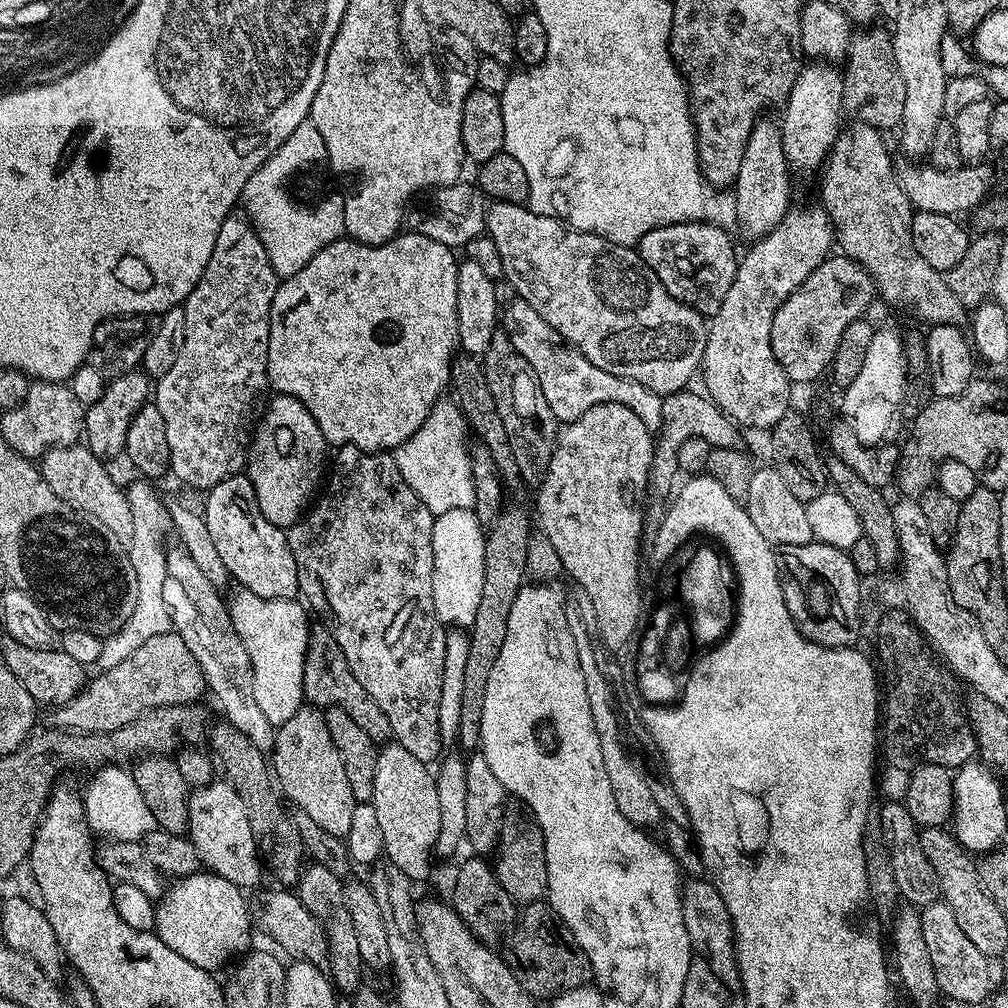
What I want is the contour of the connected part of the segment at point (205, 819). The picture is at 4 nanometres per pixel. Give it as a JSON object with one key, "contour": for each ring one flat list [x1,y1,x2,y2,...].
{"contour":[[205,784,189,795,186,835,198,850,200,863,207,871,220,875,243,890,249,890,259,882,262,856,258,851,258,838,252,832,250,818,246,818,246,806,242,806,242,798,238,798,231,784]]}

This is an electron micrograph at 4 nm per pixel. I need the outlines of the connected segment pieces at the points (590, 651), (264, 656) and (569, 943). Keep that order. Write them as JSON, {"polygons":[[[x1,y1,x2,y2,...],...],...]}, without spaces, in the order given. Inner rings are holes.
{"polygons":[[[575,606,568,608,566,626,570,626,570,634,574,634,574,646,578,650,578,666,582,666,582,678,586,682,586,698,590,701,590,714,594,718,594,730,598,730,598,746,602,746,602,766,606,766,606,775,610,778,610,786,614,790,614,802,618,802,618,810,635,828,652,830,656,823,661,823,662,817,658,810,658,802,654,802,650,789,646,786,646,778,642,778,640,767,630,755,622,735,622,725,617,709,612,709,614,689,602,674,600,669,601,657,596,656,597,645,594,643,590,624],[588,628,589,632,588,633],[592,640,593,644,592,645],[625,748,625,749,624,749]],[[245,588,236,590,227,605,234,630,238,638,242,638,242,646,246,646,254,702,258,702,258,710,266,714,271,724,282,725,305,703,304,663,310,635,309,609,296,598,258,598,258,594]],[[547,903,523,905,508,934,508,941,502,947,502,955,518,978,522,990,526,990,526,994,533,998,555,998,575,988,583,988,593,979,592,967,582,946,578,946,574,934]]]}

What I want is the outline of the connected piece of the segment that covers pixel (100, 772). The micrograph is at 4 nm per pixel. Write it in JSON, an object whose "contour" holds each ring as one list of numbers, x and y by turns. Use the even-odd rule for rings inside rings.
{"contour":[[119,763,103,765,91,773,92,781,88,789,83,789,84,817,88,819,88,827,97,837,113,840,143,841,151,832,157,831,154,814,150,814,150,806,146,806,146,798,142,798,142,790,138,782,134,782,131,771]]}

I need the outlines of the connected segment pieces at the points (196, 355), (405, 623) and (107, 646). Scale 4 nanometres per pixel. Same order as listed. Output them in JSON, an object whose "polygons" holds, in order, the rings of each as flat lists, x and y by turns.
{"polygons":[[[233,214,222,222,222,230,218,230,218,242,214,242,214,254,210,254,210,262,206,262,206,270,202,278,194,286,194,290,184,301,184,321,186,322,186,338,182,342,182,354,178,354,174,366,166,370,154,384,154,402,162,418,166,422,166,439,170,445,170,472,177,476,184,484,192,488,207,490,213,488,218,482,222,482,231,476,241,475,245,471,248,462,248,446,252,443,252,434,256,427,257,420,262,415,262,404,259,400,265,399,264,391,269,391,268,383,268,343,270,342,270,306,274,302,278,277,270,258,266,254,266,246,258,238,252,221,243,214]],[[341,444,335,449,335,452,336,457,333,460,331,457,330,460,330,475,327,477,326,487,323,489,324,497,322,497,322,492,319,499,311,505,307,515,287,529,290,554,294,554,294,566,298,566,299,595,307,601,313,613,321,612,325,616,323,619,330,625,332,637,338,642,342,654,346,654,346,662,350,662,350,670,354,670,354,678,358,678,358,682,362,682,366,694,370,694,370,698,374,698,374,702,378,702,378,706,382,706,382,714,386,714,386,718,390,718,392,740,406,746,406,750,410,750,410,754,414,754,414,758,425,762,433,762,432,760,436,762,442,756,440,731,438,730,438,702,442,699,442,666,446,662,446,638,444,637,446,628,445,625,440,625,443,624,441,617,437,616,434,610,434,586,432,585,434,578,432,521,434,517,430,510,426,510,422,498,418,498,418,494,414,494,414,490,410,490,406,478,402,478,402,470,398,470,395,455,389,454,387,451,364,452,353,444]],[[136,478,132,485,127,485,126,495,130,502,130,514,134,514,134,538,127,545,128,560,134,566,134,574,138,582,138,600,130,618,114,635,107,637,102,646,99,667,118,666,125,658,130,658,138,646,150,642,158,634,173,631,172,616,166,610,166,602,162,602,162,582,166,580,166,544,163,544,164,532,173,531,172,520,169,516,169,507,152,488,147,479]]]}

